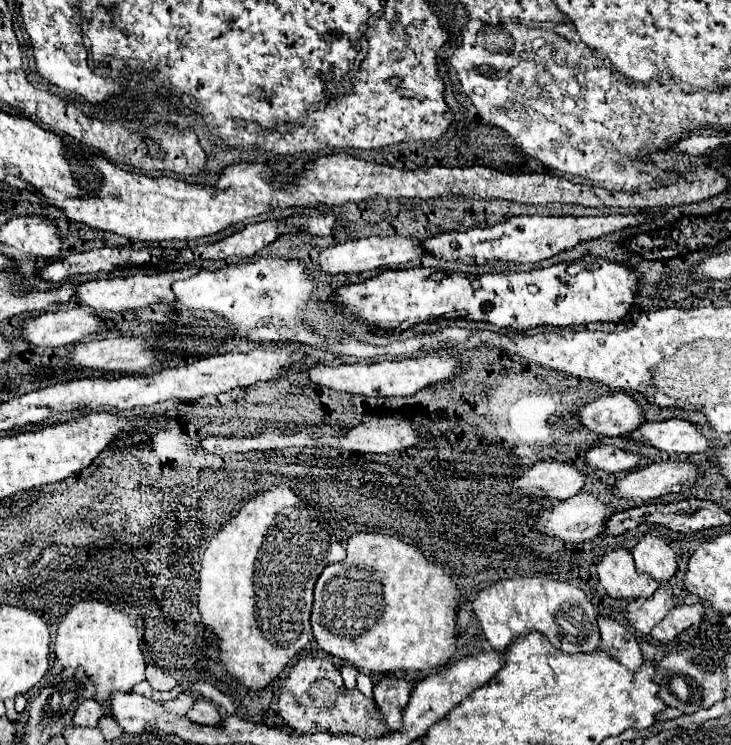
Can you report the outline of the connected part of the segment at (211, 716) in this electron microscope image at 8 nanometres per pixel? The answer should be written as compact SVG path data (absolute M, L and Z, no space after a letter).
M197 700L185 716L199 724L221 724L221 716L215 704L211 704L209 700Z

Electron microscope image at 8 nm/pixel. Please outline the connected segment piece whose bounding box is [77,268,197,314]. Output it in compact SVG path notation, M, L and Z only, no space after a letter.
M187 268L187 270L171 270L171 272L157 272L157 274L135 274L135 276L127 276L127 278L95 278L89 282L81 282L77 284L77 298L91 306L95 312L127 312L127 310L137 310L137 308L145 308L149 304L155 302L165 302L165 304L173 304L175 296L171 290L171 284L179 278L185 278L189 274L195 274L195 268Z

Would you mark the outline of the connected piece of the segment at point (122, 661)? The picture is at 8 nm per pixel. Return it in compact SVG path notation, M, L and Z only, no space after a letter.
M83 600L83 602L69 606L69 610L59 616L59 624L57 624L57 632L55 632L55 656L63 668L83 668L85 670L85 676L89 676L91 684L95 686L93 700L99 702L99 706L103 708L105 714L111 712L109 702L111 702L113 692L133 692L133 686L139 680L145 680L145 660L143 660L143 654L139 648L137 630L131 624L127 614L119 612L117 608L113 608L107 602Z

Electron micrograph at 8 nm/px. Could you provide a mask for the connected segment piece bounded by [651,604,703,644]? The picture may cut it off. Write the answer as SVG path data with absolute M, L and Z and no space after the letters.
M681 604L675 606L673 610L667 612L667 616L651 630L653 640L659 640L663 644L675 640L683 630L695 626L701 622L701 614L703 614L703 606L701 604Z

